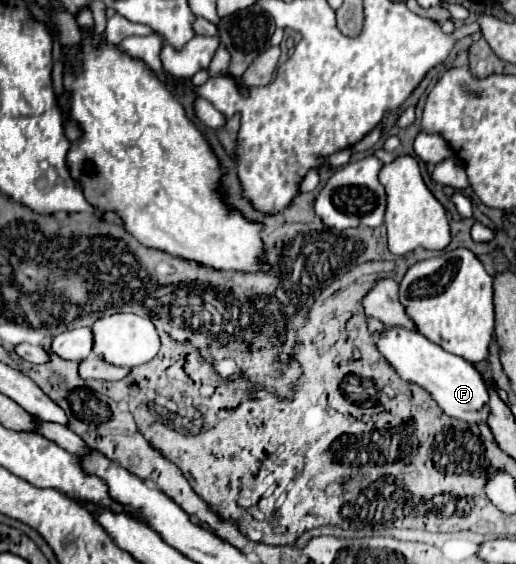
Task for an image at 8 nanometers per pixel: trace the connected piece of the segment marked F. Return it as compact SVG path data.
M390 328L384 336L380 336L378 350L396 368L402 380L416 382L426 388L446 414L476 426L488 422L488 384L480 370L468 360L446 352L438 344L432 344L426 336L420 336L420 332L410 332L404 328Z

